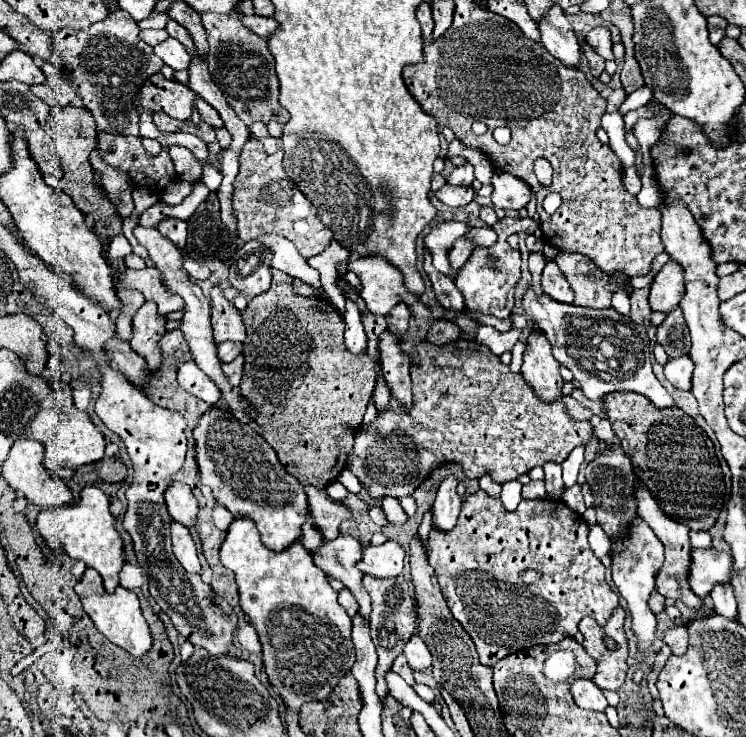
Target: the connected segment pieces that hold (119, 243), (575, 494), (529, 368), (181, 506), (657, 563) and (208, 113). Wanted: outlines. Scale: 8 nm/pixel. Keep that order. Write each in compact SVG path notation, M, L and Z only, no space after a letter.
M116 235L116 237L112 237L112 241L108 245L108 261L118 270L118 263L124 261L131 252L132 247L128 243L128 239L124 235Z
M574 485L574 487L564 491L564 503L576 513L584 513L586 511L584 499L582 499L582 493L580 493L580 485Z
M530 329L524 351L522 375L542 401L554 401L562 397L562 377L558 369L560 363L554 361L552 345L546 333L538 329Z
M172 483L170 489L166 489L164 493L166 505L168 505L168 513L172 515L174 521L182 523L184 527L192 527L198 519L198 499L194 497L192 489L184 483Z
M634 521L628 531L626 543L618 543L612 547L612 579L618 587L618 593L626 599L630 615L632 615L632 631L638 641L640 651L648 651L652 643L656 641L656 615L648 607L648 597L654 591L654 579L658 569L664 563L664 545L662 541L654 535L654 531L642 521Z
M200 97L194 101L194 105L196 105L196 109L200 111L202 121L206 121L206 123L210 123L210 125L214 125L214 127L224 127L222 117L218 115L218 111L216 111L212 105L208 105L208 103L206 103L206 101L202 101Z

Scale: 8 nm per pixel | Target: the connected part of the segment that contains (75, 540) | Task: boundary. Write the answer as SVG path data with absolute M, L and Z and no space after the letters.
M88 485L80 493L80 503L40 511L36 519L36 527L46 537L48 543L56 541L72 559L80 559L88 567L96 569L104 579L104 589L108 593L114 593L114 589L120 585L118 573L124 565L124 557L122 557L124 549L122 549L122 539L114 529L110 501L102 489Z

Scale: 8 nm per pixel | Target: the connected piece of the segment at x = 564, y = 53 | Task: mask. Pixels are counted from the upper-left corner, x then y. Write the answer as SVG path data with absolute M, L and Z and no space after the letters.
M560 7L550 9L550 13L546 15L546 21L540 21L538 25L542 29L542 45L564 65L578 67L582 49L574 29L564 17L564 11Z

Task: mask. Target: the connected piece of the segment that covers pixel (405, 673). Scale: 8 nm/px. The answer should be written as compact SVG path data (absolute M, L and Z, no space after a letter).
M400 655L400 657L394 661L392 669L394 669L394 673L398 673L408 685L414 685L414 675L412 675L414 671L408 667L408 661L406 661L404 655Z

